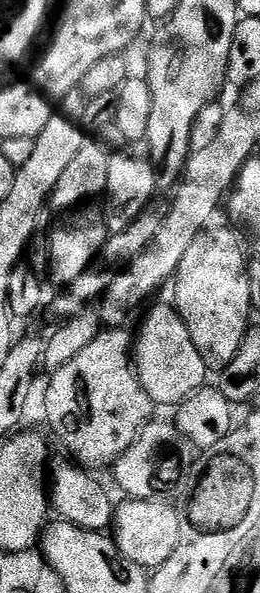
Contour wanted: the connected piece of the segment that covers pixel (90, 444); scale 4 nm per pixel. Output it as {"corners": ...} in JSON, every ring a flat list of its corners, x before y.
{"corners":[[107,328,79,356,75,356,63,368,59,368,48,379,49,387,45,390,45,422,49,425,48,433,61,441,61,446,82,467,90,471,112,468,119,459,129,453,131,444,137,440,141,429,154,417,155,404,147,396,137,379,136,369,131,361,134,339,125,328]]}

